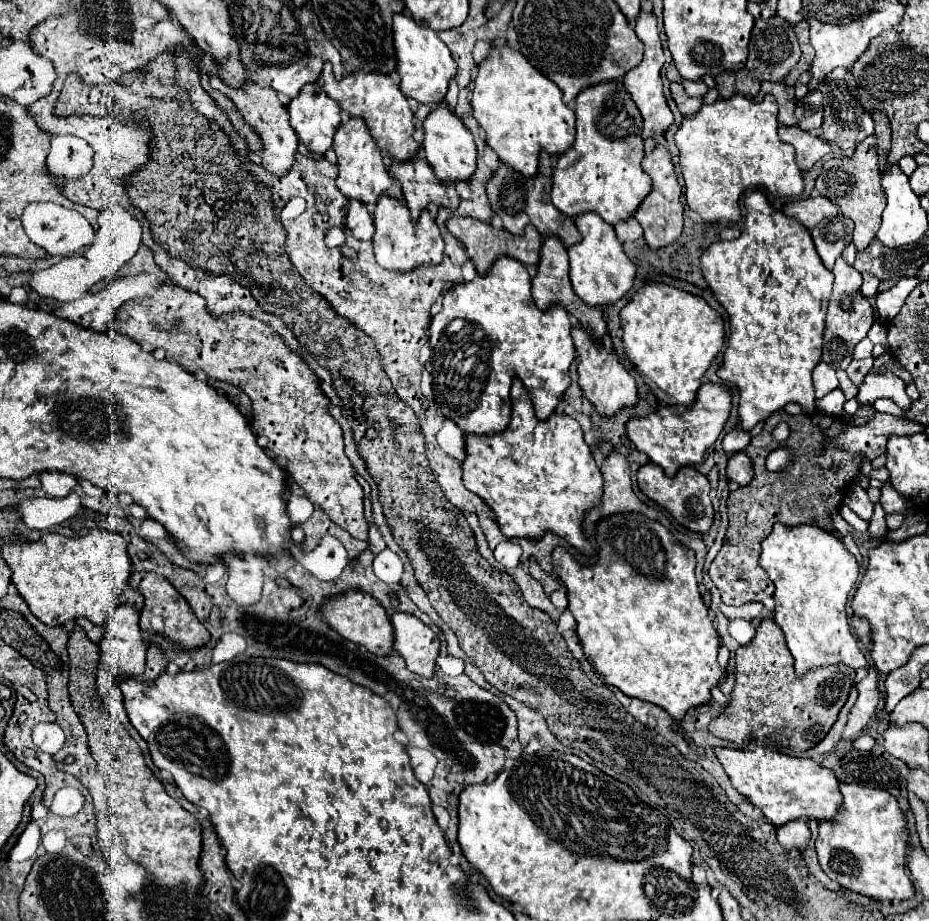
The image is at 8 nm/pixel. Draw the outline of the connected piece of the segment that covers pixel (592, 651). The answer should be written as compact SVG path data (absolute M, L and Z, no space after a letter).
M618 512L616 516L602 518L602 520L596 522L594 532L596 532L596 544L598 544L598 560L592 566L582 566L566 548L556 548L552 552L554 574L566 586L566 592L568 592L568 610L572 612L574 620L578 622L576 632L578 632L580 644L584 648L584 654L586 654L588 662L596 668L596 672L598 672L598 676L600 676L600 680L604 684L616 686L618 690L622 690L630 698L652 702L652 704L664 708L672 718L682 720L692 706L708 702L712 686L720 684L720 680L724 678L724 670L718 664L718 648L720 648L718 632L712 626L712 620L708 618L708 608L706 608L706 604L704 604L704 600L702 600L702 596L698 592L698 582L696 582L696 576L694 576L694 568L696 568L694 550L684 548L680 542L676 542L676 538L658 520L652 520L652 518L648 518L646 514L640 514L640 512Z

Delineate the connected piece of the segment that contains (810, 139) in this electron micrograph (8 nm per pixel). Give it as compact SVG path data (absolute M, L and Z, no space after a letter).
M780 126L778 136L782 142L788 142L796 148L796 164L802 172L810 170L818 160L822 160L830 152L828 142L798 126Z

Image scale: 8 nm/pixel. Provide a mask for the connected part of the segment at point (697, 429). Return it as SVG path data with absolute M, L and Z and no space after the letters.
M704 382L698 390L696 402L690 406L662 406L644 418L632 418L626 424L626 436L644 452L654 464L662 466L664 474L674 476L680 466L694 466L704 462L708 448L720 436L732 410L730 388L724 384Z

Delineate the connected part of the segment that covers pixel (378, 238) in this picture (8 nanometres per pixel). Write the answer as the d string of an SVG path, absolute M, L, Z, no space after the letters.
M388 194L380 196L374 212L374 256L380 266L396 272L410 272L416 266L426 266L426 264L438 264L444 254L444 242L440 238L436 220L432 218L430 210L424 210L420 214L418 222L412 222L408 206L404 200L396 200Z

